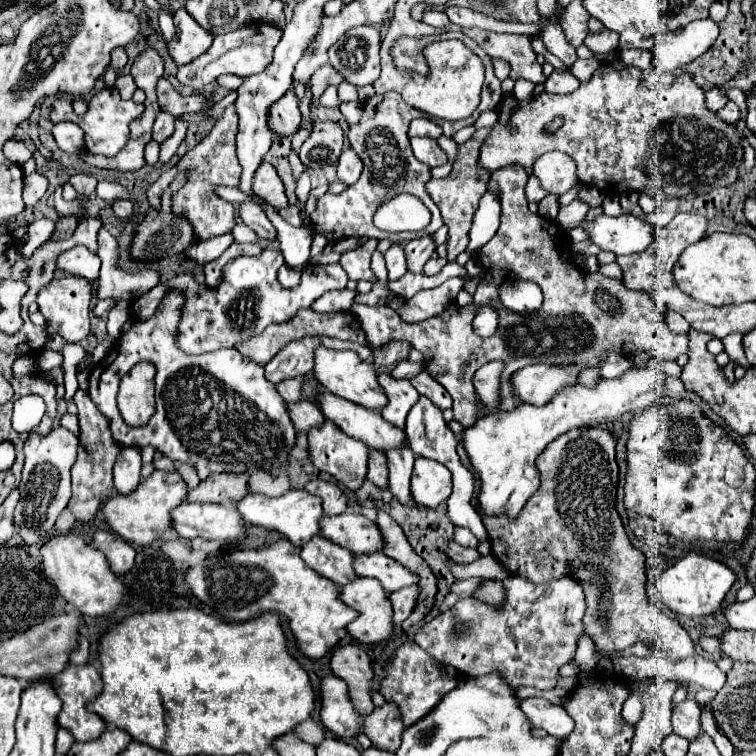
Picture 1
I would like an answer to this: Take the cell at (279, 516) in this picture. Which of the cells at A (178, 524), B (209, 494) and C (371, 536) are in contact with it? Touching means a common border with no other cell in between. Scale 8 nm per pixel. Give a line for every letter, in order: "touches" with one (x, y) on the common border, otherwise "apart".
A: touches (240, 516)
B: touches (240, 498)
C: touches (318, 524)

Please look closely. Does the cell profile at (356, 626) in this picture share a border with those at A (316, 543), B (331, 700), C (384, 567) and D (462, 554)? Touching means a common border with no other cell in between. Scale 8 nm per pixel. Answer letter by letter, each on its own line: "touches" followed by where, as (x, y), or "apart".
A: touches (348, 582)
B: apart
C: touches (375, 580)
D: apart

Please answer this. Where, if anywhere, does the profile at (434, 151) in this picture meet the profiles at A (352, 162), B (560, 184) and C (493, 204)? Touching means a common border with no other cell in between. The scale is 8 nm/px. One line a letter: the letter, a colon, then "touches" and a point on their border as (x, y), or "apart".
A: apart
B: apart
C: apart

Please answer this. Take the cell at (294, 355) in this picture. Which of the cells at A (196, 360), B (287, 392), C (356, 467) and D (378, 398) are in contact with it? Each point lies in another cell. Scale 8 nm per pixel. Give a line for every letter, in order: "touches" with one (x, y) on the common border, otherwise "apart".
A: touches (266, 377)
B: touches (288, 377)
C: apart
D: touches (334, 349)

